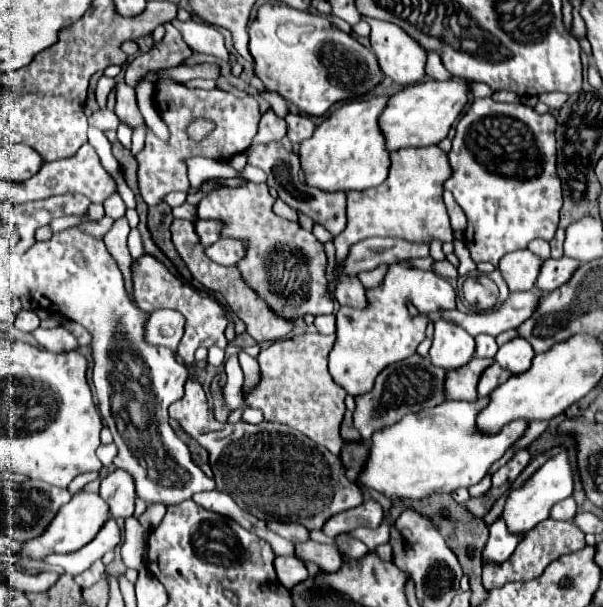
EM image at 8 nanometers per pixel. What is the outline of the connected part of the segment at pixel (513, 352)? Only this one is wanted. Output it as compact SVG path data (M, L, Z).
M518 337L518 339L512 339L508 343L504 343L498 353L496 353L496 361L504 367L504 369L510 369L514 375L516 373L524 373L526 369L530 369L532 365L532 359L534 359L534 349L532 345Z

